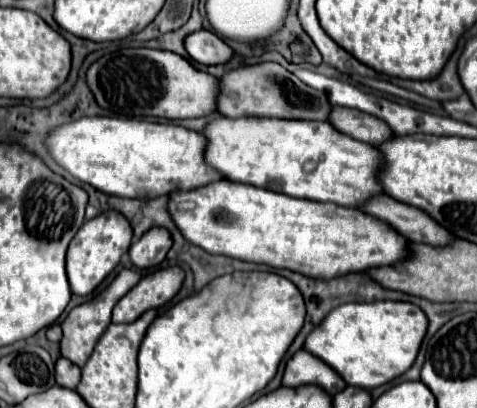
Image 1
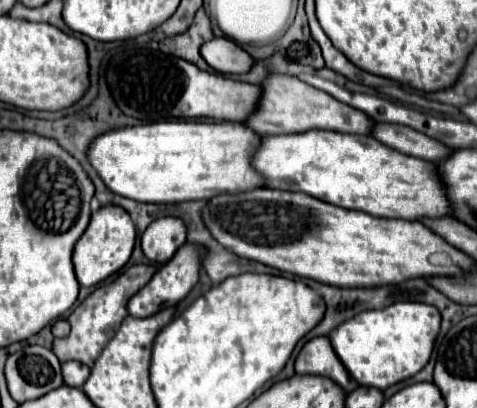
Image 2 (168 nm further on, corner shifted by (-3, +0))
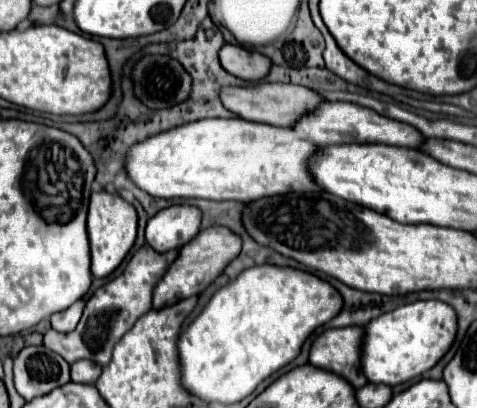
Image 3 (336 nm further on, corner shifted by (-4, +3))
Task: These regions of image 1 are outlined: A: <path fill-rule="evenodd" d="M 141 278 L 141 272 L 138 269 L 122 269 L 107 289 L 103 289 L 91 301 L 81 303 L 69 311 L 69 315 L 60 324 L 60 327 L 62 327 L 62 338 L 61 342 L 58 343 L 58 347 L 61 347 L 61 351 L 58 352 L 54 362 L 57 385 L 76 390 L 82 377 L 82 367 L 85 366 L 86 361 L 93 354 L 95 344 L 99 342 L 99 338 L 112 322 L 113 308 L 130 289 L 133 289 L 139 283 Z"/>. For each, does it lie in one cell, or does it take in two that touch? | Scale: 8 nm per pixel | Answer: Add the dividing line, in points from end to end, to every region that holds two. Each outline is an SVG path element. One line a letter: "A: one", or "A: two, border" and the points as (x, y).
A: two, border (58, 355), (68, 358), (81, 368)

